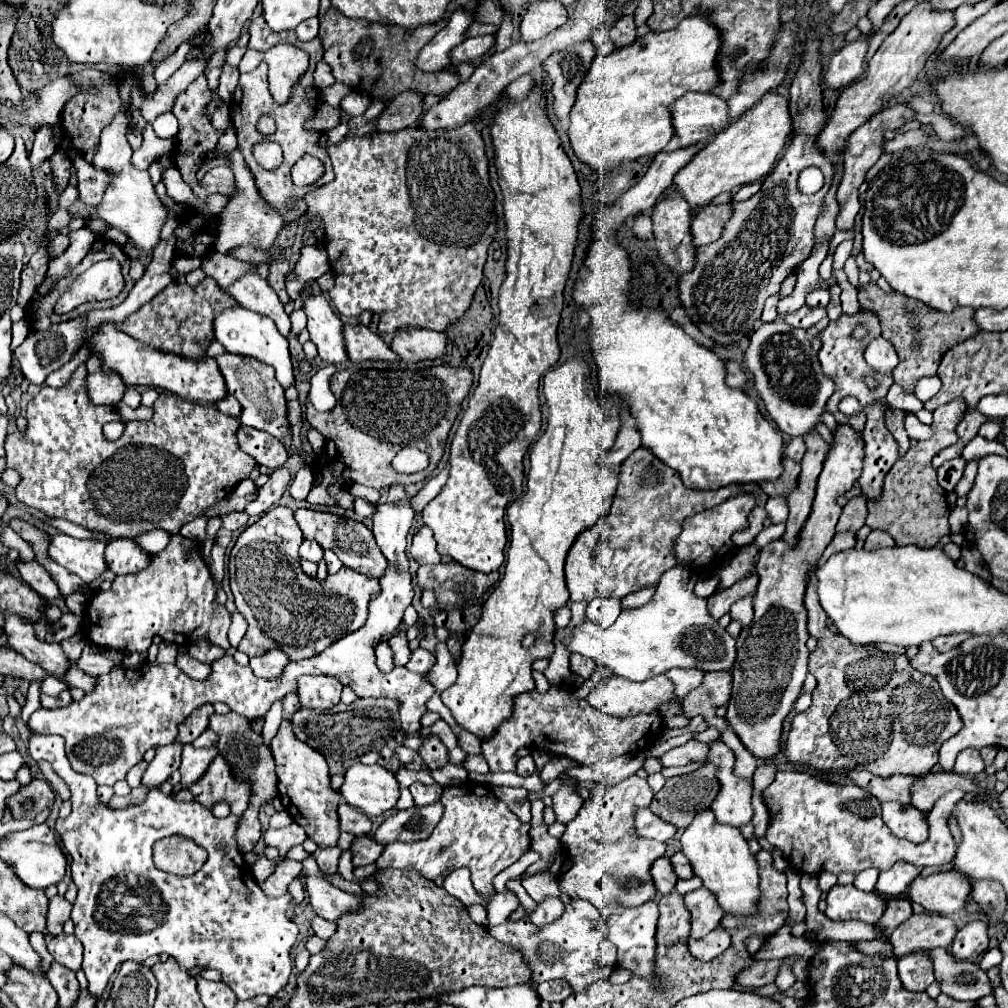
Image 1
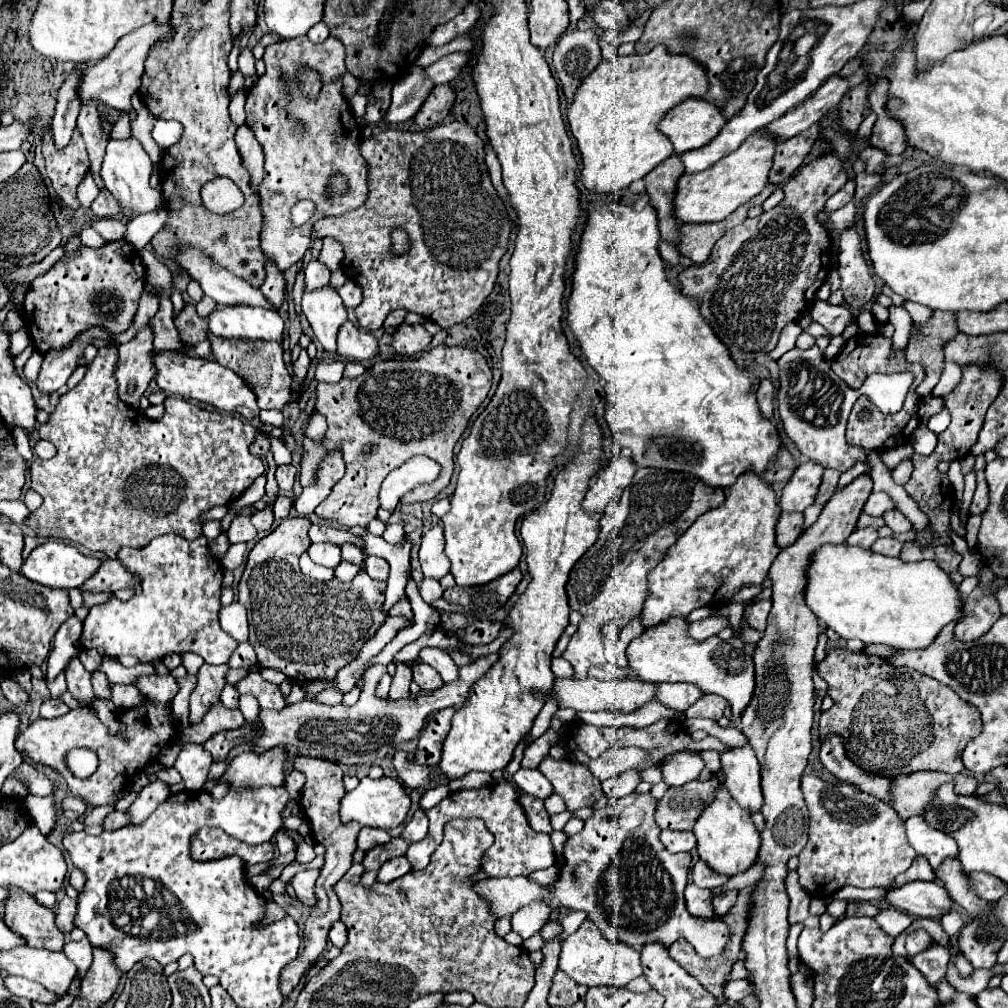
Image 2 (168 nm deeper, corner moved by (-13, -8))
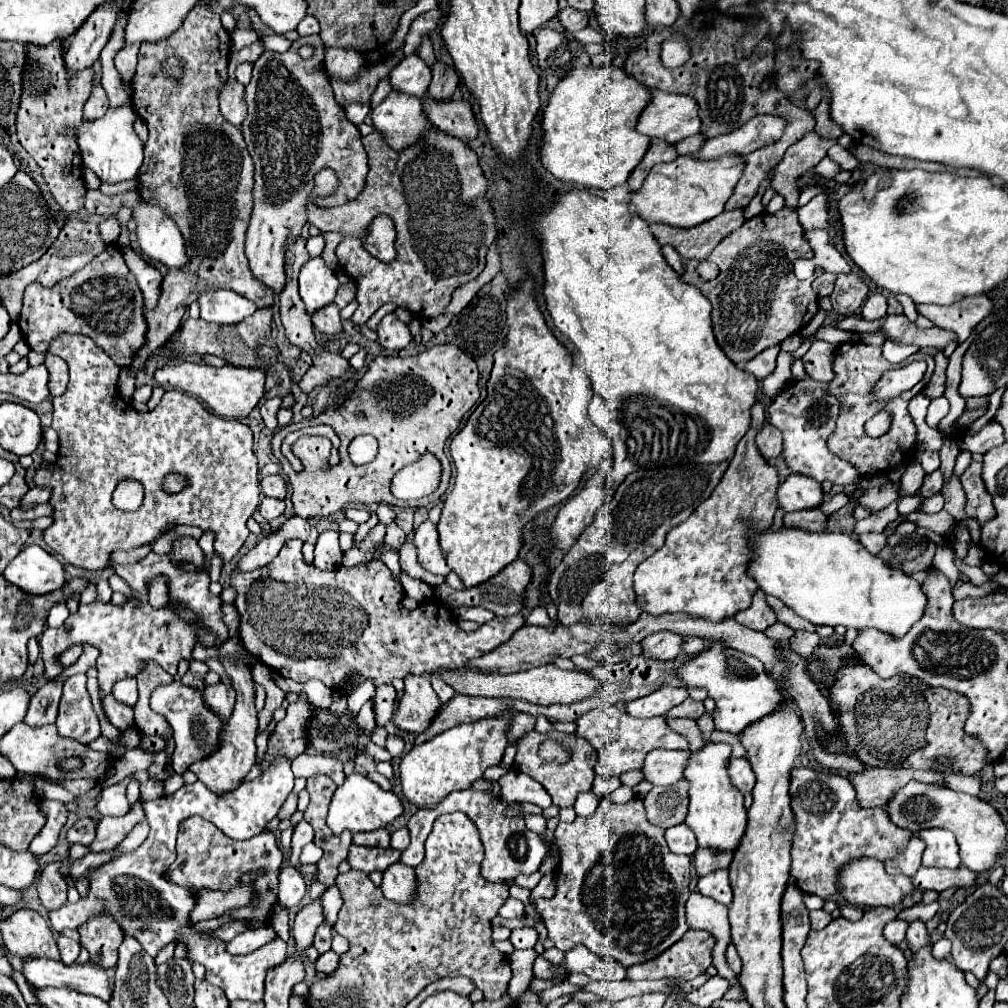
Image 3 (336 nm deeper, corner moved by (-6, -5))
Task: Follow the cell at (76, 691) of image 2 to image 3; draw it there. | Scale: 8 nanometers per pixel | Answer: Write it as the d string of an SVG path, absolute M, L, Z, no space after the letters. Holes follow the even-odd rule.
M76 674L66 680L56 728L58 736L74 738L80 744L90 744L100 738L100 720L86 690L86 674Z

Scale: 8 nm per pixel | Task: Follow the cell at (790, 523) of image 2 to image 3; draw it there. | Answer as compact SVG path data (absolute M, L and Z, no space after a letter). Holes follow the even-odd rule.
M802 510L802 512L790 512L784 516L784 526L790 528L802 528L808 532L824 532L828 524L828 516L820 510Z

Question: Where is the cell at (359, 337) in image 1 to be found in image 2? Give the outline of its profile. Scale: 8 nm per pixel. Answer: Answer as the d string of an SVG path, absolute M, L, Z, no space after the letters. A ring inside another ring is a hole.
M345 321L337 335L337 353L347 361L371 361L379 355L379 341L373 333L357 329L351 321Z

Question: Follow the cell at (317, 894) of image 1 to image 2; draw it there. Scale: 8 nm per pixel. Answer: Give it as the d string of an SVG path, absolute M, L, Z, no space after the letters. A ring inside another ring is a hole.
M317 869L301 871L293 877L293 887L295 887L297 897L309 907L315 907L315 903L317 903L317 897L315 897L315 879L317 877L319 877Z

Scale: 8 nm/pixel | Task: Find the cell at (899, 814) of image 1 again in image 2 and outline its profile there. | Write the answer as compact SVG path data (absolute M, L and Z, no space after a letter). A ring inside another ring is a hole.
M909 817L905 821L905 829L907 829L909 845L917 851L917 855L923 855L931 863L933 869L945 857L957 855L957 851L959 851L957 843L949 835L927 825L927 821L923 817Z

